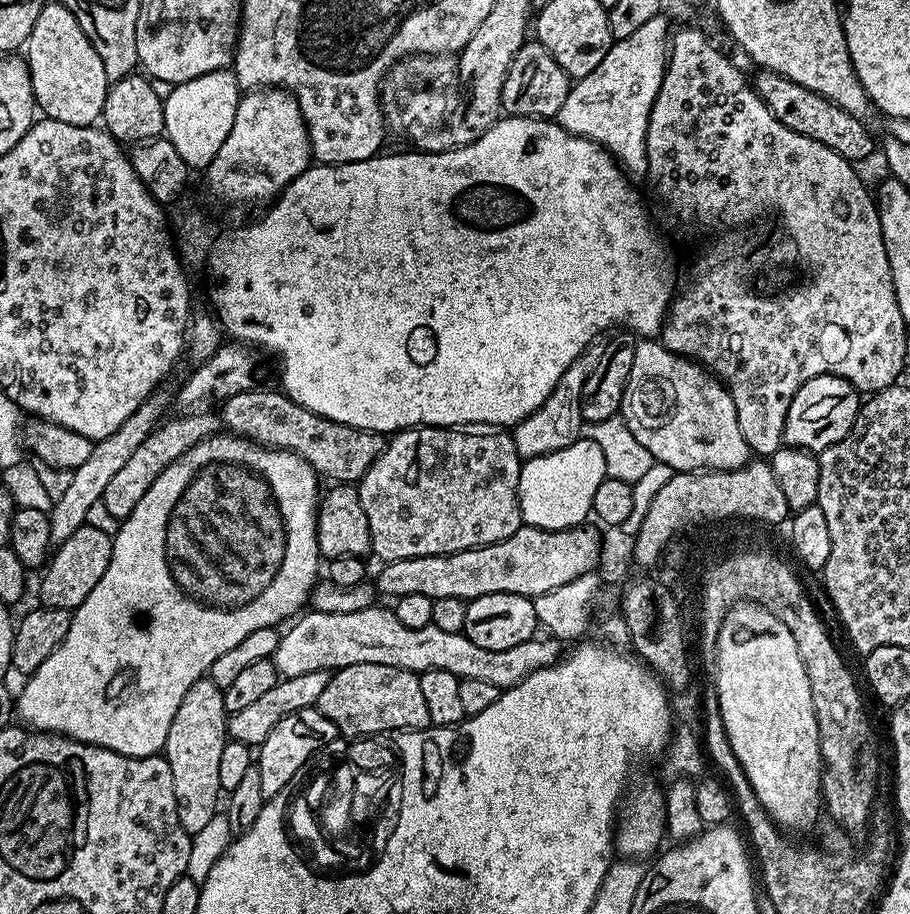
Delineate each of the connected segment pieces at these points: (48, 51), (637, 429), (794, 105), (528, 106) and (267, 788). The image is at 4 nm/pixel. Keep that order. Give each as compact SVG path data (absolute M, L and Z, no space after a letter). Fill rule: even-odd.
M50 2L38 14L26 45L26 59L37 109L47 119L70 122L70 126L95 125L104 115L109 80L102 70L98 50L86 38L78 18L59 2Z
M644 338L637 343L619 415L630 426L630 434L650 450L653 461L661 460L668 470L734 470L750 459L727 388L713 373L664 347L659 339Z
M757 71L754 76L756 93L766 102L766 106L782 122L782 126L790 126L798 134L806 134L806 138L814 138L814 142L822 142L822 146L830 146L834 154L842 154L842 158L859 162L872 152L872 136L869 125L864 124L854 114L846 114L842 106L834 106L822 94L814 94L814 90L806 90L806 86L798 86L798 82L790 82L777 72Z
M529 39L520 47L518 54L514 54L510 68L506 70L506 80L502 82L500 111L504 116L553 119L558 110L562 110L562 102L566 102L566 94L572 89L572 85L573 81L566 70L562 70L558 62L554 62L550 50L546 50L546 46L542 46L539 40Z
M315 706L286 714L286 718L282 718L282 722L278 722L278 726L274 726L274 730L270 730L270 734L266 734L266 738L258 745L258 755L254 760L262 781L264 797L278 794L278 790L282 790L282 786L286 786L286 782L290 782L290 778L294 778L294 774L298 774L298 770L306 766L306 762L315 752L337 738L334 722L330 722L330 718L326 718L326 714L322 714Z

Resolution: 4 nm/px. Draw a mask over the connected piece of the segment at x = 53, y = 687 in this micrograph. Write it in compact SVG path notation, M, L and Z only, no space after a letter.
M235 434L207 436L202 442L190 446L190 450L186 450L186 454L182 454L174 462L170 462L170 466L166 466L166 470L162 470L162 474L158 474L158 478L154 478L150 490L146 490L146 494L142 494L138 506L134 506L134 510L131 514L128 515L125 520L120 521L120 529L112 536L112 557L110 558L110 566L106 566L106 574L102 574L98 586L94 586L94 590L90 590L90 594L86 594L86 602L82 602L82 606L78 606L72 612L70 630L66 634L64 641L58 646L58 650L54 650L54 654L50 654L50 658L46 658L46 662L42 662L42 666L38 666L38 670L31 673L31 675L25 679L28 681L25 682L24 689L22 689L21 692L18 692L18 695L16 696L15 715L19 717L19 719L21 716L21 718L25 720L21 721L32 730L47 730L62 736L70 736L72 739L80 740L84 744L97 744L98 746L109 748L110 750L114 750L120 754L126 754L127 756L157 755L157 753L159 753L164 747L166 734L170 730L170 722L174 722L174 714L178 711L178 706L182 702L186 690L190 690L190 686L194 686L194 682L205 679L206 673L211 669L214 662L218 662L218 658L221 654L226 654L226 650L238 646L238 642L242 642L242 638L246 638L246 634L251 634L253 630L280 626L280 623L282 623L283 620L289 619L288 621L291 621L293 617L295 617L297 613L309 603L312 589L315 588L318 583L316 567L318 567L319 564L321 567L322 564L320 551L316 548L316 514L318 511L318 499L320 496L318 482L320 482L319 475L305 459L302 459L300 455L296 455L293 452L284 449L271 449L257 446L253 444L251 440L246 440L244 437Z

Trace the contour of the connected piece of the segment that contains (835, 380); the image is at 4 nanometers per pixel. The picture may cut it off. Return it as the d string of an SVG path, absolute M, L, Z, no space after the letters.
M840 376L810 378L810 382L803 384L790 402L784 427L784 444L790 448L805 448L813 454L823 452L834 446L834 442L846 438L846 434L850 434L861 403L861 393L856 391L849 380Z

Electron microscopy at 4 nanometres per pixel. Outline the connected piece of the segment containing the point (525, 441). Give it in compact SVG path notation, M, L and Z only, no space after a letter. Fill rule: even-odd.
M603 343L589 344L581 356L574 358L574 362L570 362L566 374L562 374L562 378L558 378L558 387L552 391L550 398L546 398L546 402L542 402L542 406L538 406L538 410L534 410L534 414L530 414L521 424L515 425L511 429L512 441L521 458L533 460L542 454L554 454L554 450L563 450L564 447L573 444L575 440L581 439L579 388L586 382L586 378L590 378L594 366L598 366L598 358L602 358L603 349Z

